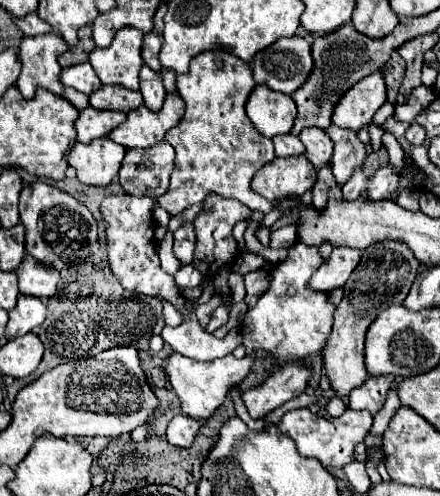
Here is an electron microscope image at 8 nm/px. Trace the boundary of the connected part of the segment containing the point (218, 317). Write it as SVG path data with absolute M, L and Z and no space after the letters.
M221 304L221 306L211 314L211 322L209 322L209 326L207 326L207 332L217 330L217 328L223 326L227 320L229 320L229 310Z

